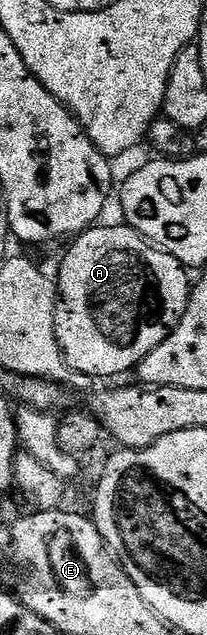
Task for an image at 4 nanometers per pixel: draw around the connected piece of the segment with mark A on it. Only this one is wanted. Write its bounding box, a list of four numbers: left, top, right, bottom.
[55,224,191,378]

